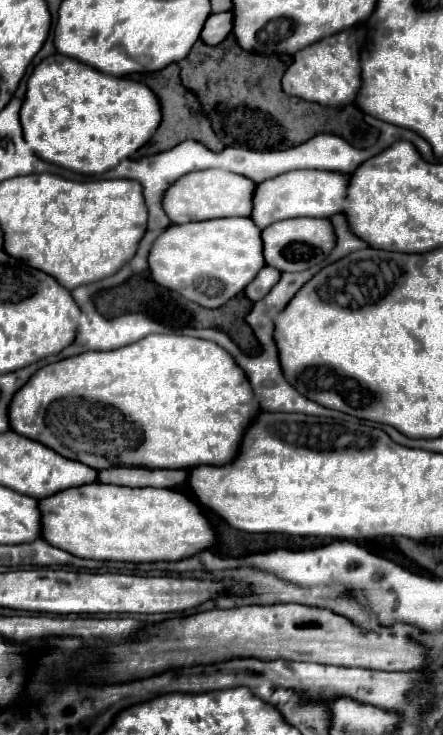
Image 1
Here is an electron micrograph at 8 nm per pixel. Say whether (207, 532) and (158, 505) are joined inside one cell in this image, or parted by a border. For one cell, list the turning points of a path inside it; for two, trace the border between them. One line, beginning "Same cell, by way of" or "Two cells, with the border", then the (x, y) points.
Same cell, by way of (182, 516)

